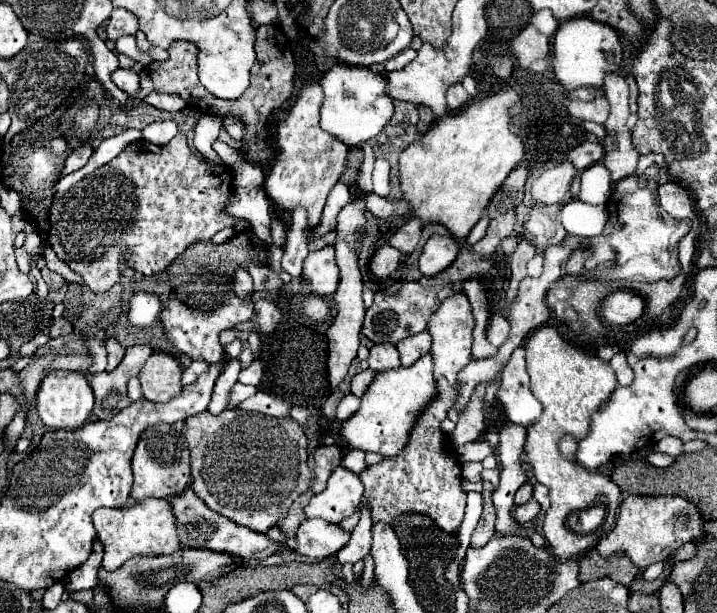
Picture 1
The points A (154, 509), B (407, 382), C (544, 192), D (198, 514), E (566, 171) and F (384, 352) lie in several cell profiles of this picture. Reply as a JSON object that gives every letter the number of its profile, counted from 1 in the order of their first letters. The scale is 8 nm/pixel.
{"A":1,"B":2,"C":3,"D":4,"E":3,"F":5}

